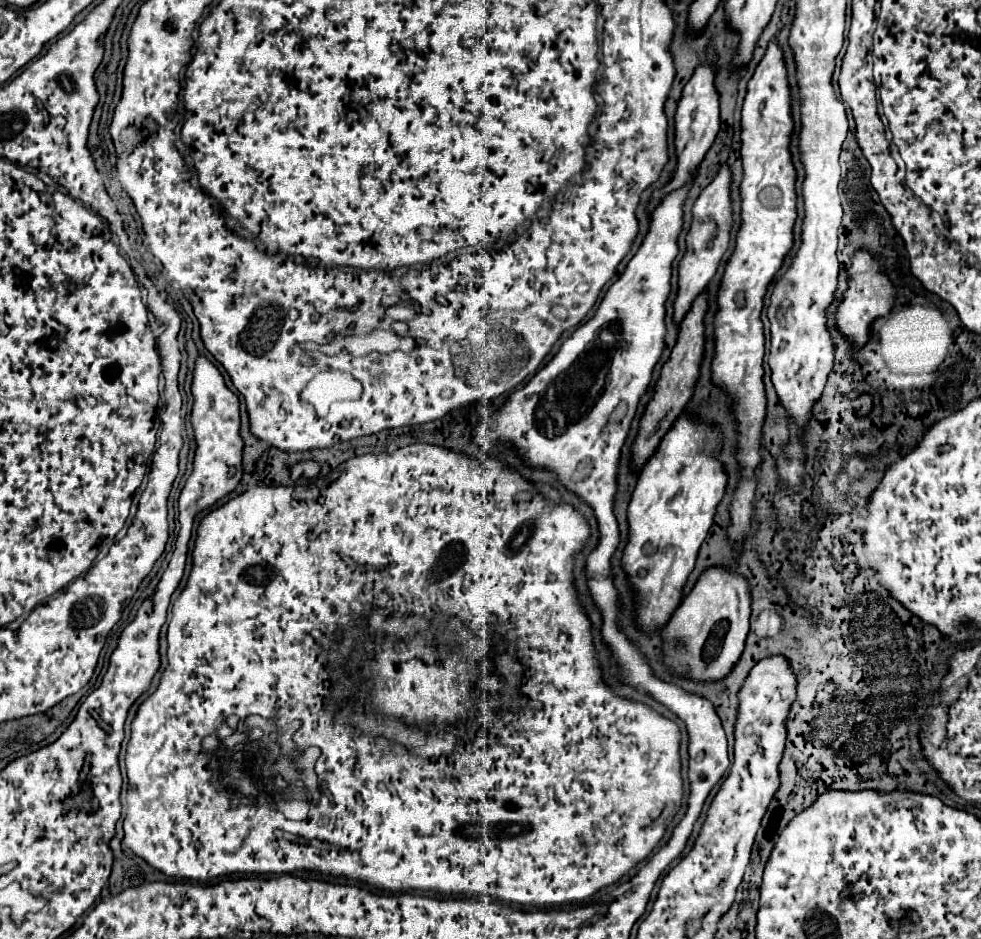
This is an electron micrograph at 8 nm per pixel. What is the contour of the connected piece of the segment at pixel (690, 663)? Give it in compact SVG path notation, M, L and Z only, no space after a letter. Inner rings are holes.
M709 566L699 576L695 588L671 616L665 638L665 656L677 674L695 680L721 680L741 656L749 632L751 586L743 574L731 572L727 566Z

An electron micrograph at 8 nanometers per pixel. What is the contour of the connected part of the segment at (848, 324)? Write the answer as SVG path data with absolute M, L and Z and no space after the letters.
M859 250L853 256L853 264L849 268L849 288L845 292L845 298L837 310L837 326L839 330L855 344L863 346L869 340L869 326L877 316L889 314L893 306L893 288L889 278L883 274L883 268L877 260L873 260L865 250Z

